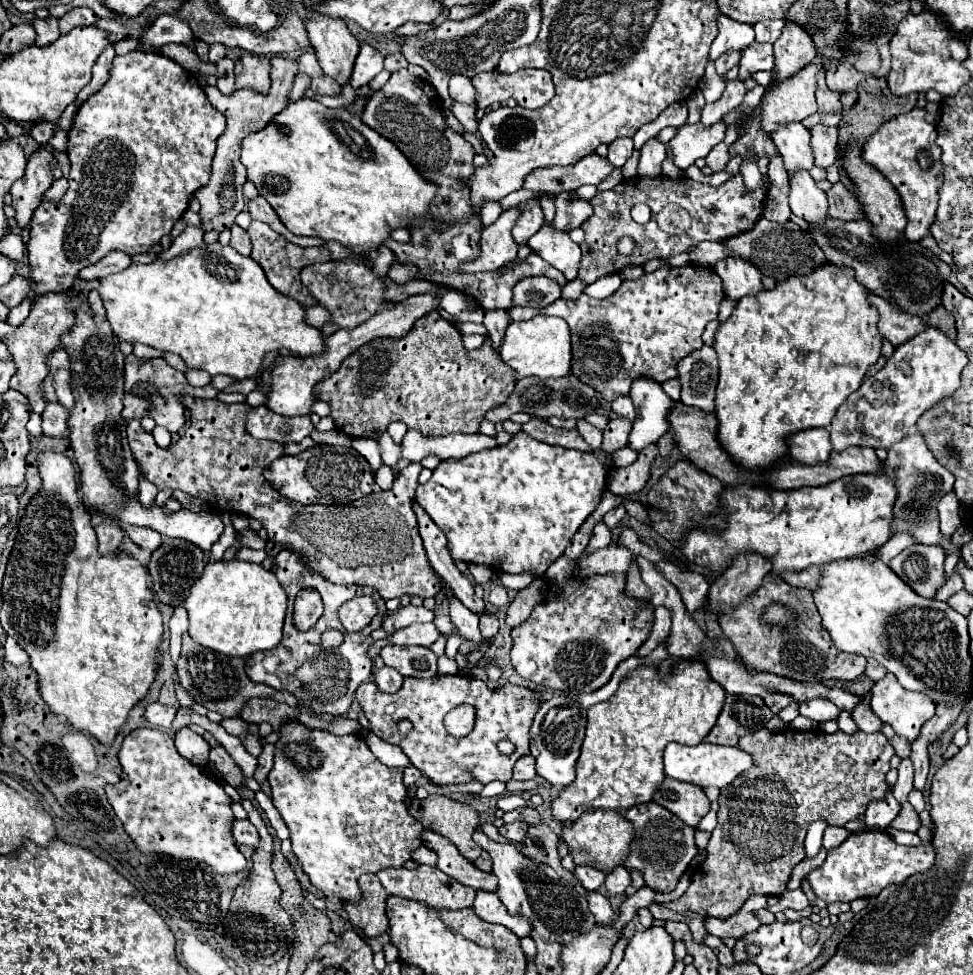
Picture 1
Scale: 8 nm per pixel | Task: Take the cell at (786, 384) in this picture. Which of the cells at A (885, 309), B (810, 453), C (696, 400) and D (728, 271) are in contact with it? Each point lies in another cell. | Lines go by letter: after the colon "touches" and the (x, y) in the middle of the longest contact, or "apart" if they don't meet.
A: touches (877, 317)
B: touches (799, 431)
C: touches (717, 377)
D: touches (750, 294)

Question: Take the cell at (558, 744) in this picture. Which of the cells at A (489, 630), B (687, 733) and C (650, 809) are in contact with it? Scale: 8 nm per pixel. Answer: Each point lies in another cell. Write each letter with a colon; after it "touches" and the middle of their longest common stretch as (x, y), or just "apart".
A: apart
B: touches (586, 718)
C: apart

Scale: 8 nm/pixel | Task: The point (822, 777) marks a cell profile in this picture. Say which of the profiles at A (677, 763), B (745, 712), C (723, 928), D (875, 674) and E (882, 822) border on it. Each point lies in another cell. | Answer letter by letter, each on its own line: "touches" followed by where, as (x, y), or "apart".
A: touches (743, 771)
B: touches (748, 734)
C: touches (731, 915)
D: apart
E: touches (876, 799)

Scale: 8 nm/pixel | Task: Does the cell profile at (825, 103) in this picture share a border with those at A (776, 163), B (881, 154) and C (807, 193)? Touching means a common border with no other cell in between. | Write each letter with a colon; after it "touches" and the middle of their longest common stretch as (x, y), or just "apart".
A: apart
B: apart
C: apart

